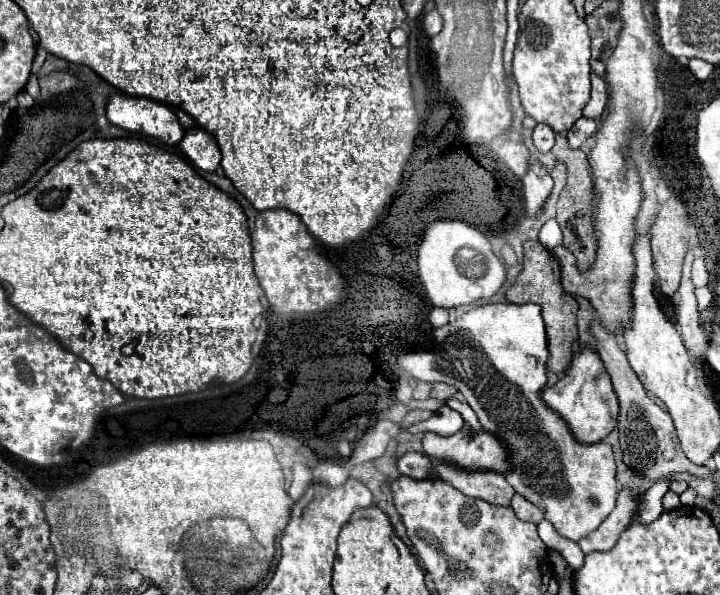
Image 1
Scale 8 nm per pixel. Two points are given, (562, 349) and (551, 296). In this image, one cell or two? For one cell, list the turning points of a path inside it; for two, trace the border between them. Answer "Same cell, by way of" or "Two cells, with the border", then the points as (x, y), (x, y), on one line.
Same cell, by way of (566, 329), (561, 317)

